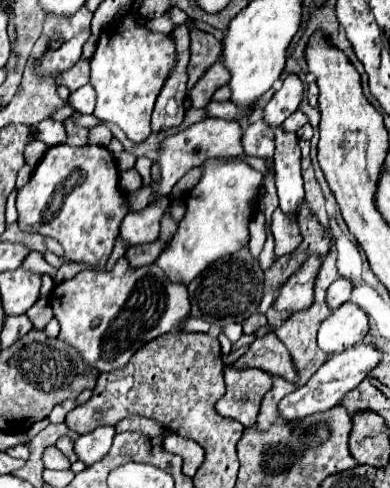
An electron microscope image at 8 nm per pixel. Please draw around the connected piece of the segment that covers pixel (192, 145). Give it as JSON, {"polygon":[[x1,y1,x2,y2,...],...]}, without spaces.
{"polygon":[[204,119,192,127,188,127,182,133,176,133,172,137,166,137,162,147,160,147,160,179,152,183,152,199,148,203,156,203,160,197,168,197,176,181,186,175,192,167,202,165,206,159,212,157,238,157,244,153,242,149,242,127,236,121,226,121,226,119]]}

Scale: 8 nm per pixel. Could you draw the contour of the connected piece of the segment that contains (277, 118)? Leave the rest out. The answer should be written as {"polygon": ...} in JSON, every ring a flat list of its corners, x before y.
{"polygon":[[286,75,284,83,282,83,282,89,274,93,274,97,268,101,268,105,264,107,264,121,270,125,270,127,280,127,284,123,284,119,288,115,292,115,300,101,302,101,302,81,298,79,298,75]]}

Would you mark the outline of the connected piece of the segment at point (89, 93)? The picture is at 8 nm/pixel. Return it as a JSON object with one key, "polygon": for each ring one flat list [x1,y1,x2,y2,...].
{"polygon":[[84,85,70,95,70,103,74,105,74,109,78,113,88,113,88,115,94,113,94,101,96,101,96,97,94,97,94,89,90,85]]}

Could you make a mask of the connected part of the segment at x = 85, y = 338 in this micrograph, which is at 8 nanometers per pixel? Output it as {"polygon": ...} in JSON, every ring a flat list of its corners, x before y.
{"polygon":[[120,257,112,271,82,271,54,287,50,305,60,321,60,339,74,345,82,359,98,369,114,371,148,341,170,333,190,315,190,301,184,283,172,283,158,265,130,269,128,259]]}

